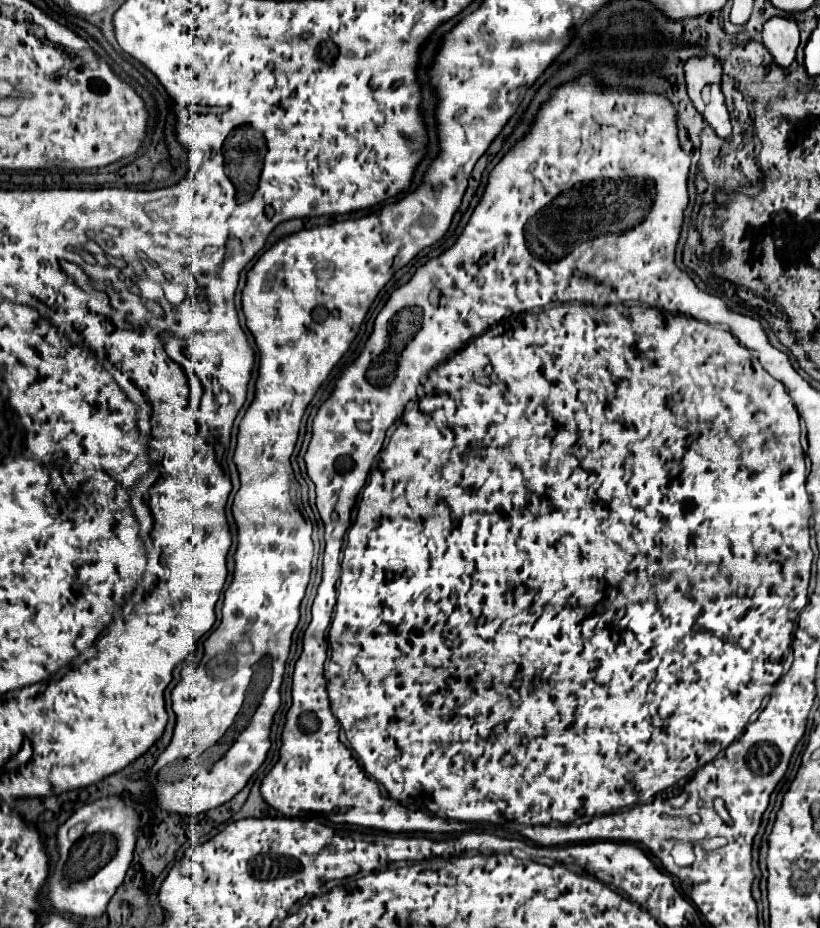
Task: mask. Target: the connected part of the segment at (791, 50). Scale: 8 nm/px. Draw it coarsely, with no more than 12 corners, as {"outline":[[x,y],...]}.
{"outline":[[771,17],[761,41],[781,67],[799,47],[799,21]]}

